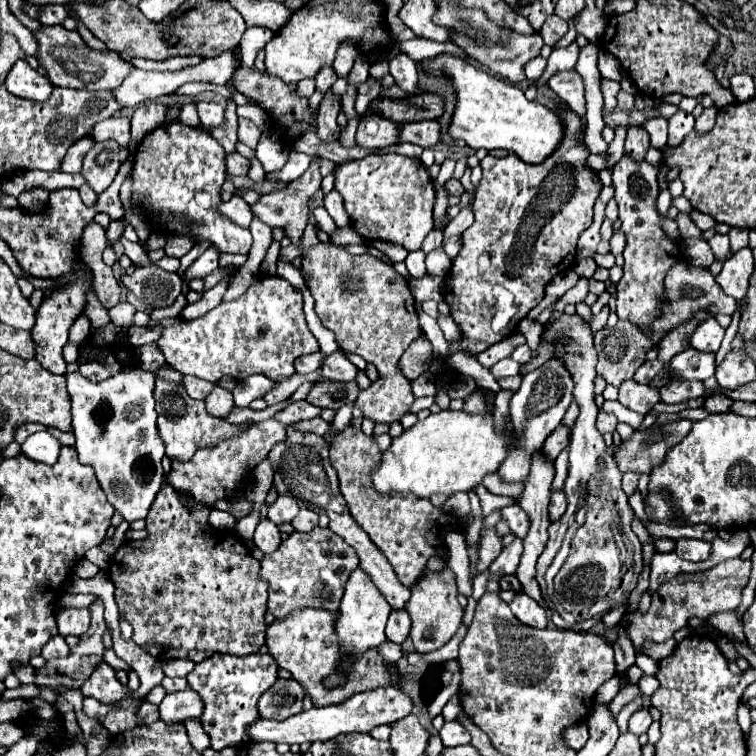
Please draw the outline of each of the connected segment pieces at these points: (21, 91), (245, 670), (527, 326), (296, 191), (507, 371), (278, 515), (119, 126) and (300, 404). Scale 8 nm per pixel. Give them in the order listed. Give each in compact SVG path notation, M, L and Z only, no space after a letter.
M24 59L14 63L4 85L16 97L24 97L24 99L32 99L32 101L46 101L54 89L52 83L44 75L34 71Z
M212 655L210 659L198 663L194 671L188 675L188 685L194 689L204 701L204 713L200 717L204 731L210 737L210 747L214 751L222 751L226 747L244 749L250 743L248 725L256 721L258 715L258 699L264 691L268 691L278 679L278 665L270 655Z
M526 317L524 321L520 321L520 325L516 329L516 333L522 333L526 337L528 347L532 349L532 355L536 355L542 331L544 331L544 325L540 321L536 321L536 319L530 319L530 317Z
M314 157L310 169L308 169L302 177L298 177L298 179L292 181L292 183L288 183L284 189L278 189L278 191L274 191L274 193L270 193L270 195L262 195L262 197L258 199L258 203L250 205L250 211L252 211L254 217L258 217L260 221L264 221L264 223L270 225L270 227L282 227L282 229L286 231L286 237L290 239L292 245L300 245L302 233L304 233L304 229L306 229L306 225L308 225L308 215L310 215L310 211L308 211L308 199L320 189L322 175L320 175L320 171L318 171L318 161L320 161L320 159Z
M508 357L508 359L498 361L490 371L492 371L492 375L494 375L494 377L510 377L510 375L518 375L520 365Z
M280 497L268 507L268 519L274 521L276 525L280 523L290 523L296 513L298 513L298 505L296 505L296 499L294 497Z
M110 117L94 125L94 129L88 133L92 141L106 141L116 139L122 147L128 147L130 141L130 119L128 117Z
M296 401L292 405L288 405L284 411L276 413L276 421L284 423L284 425L290 425L290 423L296 423L296 421L302 421L302 419L310 419L310 417L316 417L320 415L322 409L314 407L314 405L308 405L306 401Z

